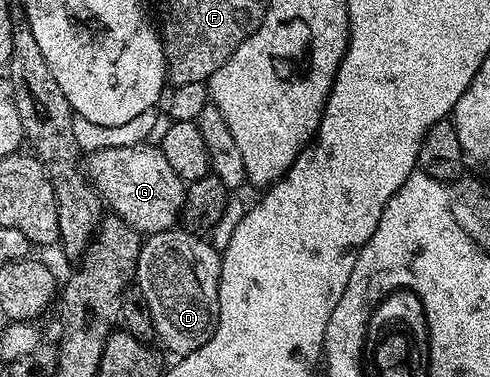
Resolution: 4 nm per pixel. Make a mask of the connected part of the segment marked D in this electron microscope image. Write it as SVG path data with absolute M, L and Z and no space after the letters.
M174 227L172 229L164 229L162 233L151 233L144 238L141 246L141 254L139 255L137 274L135 278L136 288L141 288L139 294L140 300L143 302L151 322L152 330L161 336L161 341L176 355L184 355L195 351L199 347L203 347L203 343L207 343L207 339L211 339L211 335L215 335L217 330L217 320L219 319L219 285L221 283L221 253L218 250L213 250L207 242L201 237L196 237L193 233L184 233L181 227Z

